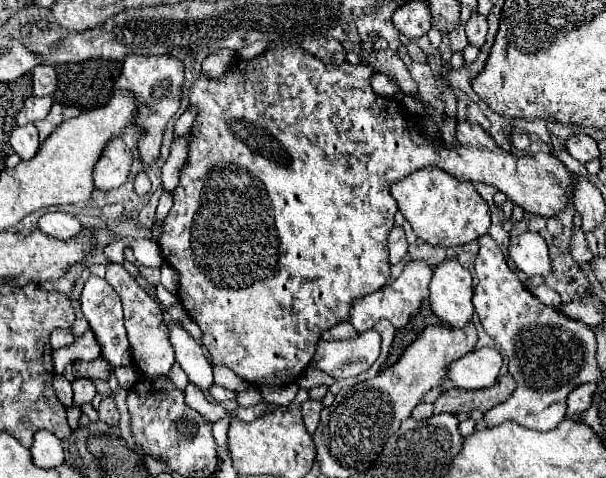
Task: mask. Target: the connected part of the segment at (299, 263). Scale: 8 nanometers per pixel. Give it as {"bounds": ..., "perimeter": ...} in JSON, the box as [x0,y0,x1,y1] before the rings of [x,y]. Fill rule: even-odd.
{"bounds":[158,44,574,386],"perimeter":[[[286,44],[274,50],[266,50],[264,54],[242,60],[234,58],[228,66],[228,70],[216,80],[206,76],[204,72],[198,76],[198,80],[190,86],[190,106],[196,110],[196,120],[190,128],[192,140],[188,144],[188,158],[186,164],[180,170],[180,184],[174,190],[172,198],[174,204],[170,208],[170,214],[164,220],[164,234],[158,240],[162,256],[166,264],[170,264],[178,274],[178,300],[186,308],[186,312],[192,316],[192,320],[202,330],[202,346],[210,352],[214,366],[228,366],[234,370],[240,378],[244,378],[250,384],[270,384],[270,386],[284,386],[292,378],[304,372],[304,368],[310,364],[316,344],[320,340],[320,332],[328,330],[344,320],[348,320],[350,306],[354,300],[380,290],[388,278],[390,278],[390,262],[388,262],[388,232],[394,226],[394,214],[398,210],[396,200],[388,194],[390,186],[408,174],[426,168],[426,166],[438,166],[444,172],[452,174],[458,180],[468,182],[482,182],[488,186],[494,186],[498,192],[506,194],[508,200],[522,206],[530,214],[540,216],[556,216],[566,202],[572,198],[574,192],[574,174],[564,168],[564,164],[554,156],[546,152],[538,154],[524,154],[516,156],[504,148],[500,148],[494,138],[484,132],[478,124],[462,120],[456,126],[456,144],[446,146],[444,142],[432,140],[428,134],[424,134],[418,116],[410,116],[404,112],[404,106],[396,98],[380,96],[372,90],[370,78],[374,74],[374,68],[360,62],[360,64],[340,64],[340,66],[328,66],[304,48],[296,44]]]}

